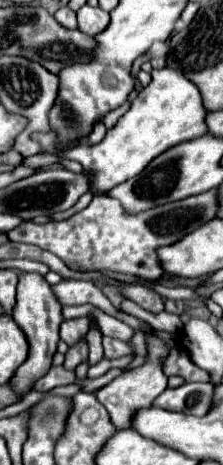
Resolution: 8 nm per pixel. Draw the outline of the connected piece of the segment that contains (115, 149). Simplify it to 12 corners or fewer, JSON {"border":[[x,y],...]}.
{"border":[[170,68],[100,144],[25,157],[70,158],[90,190],[138,176],[168,148],[206,134],[200,92]]}

